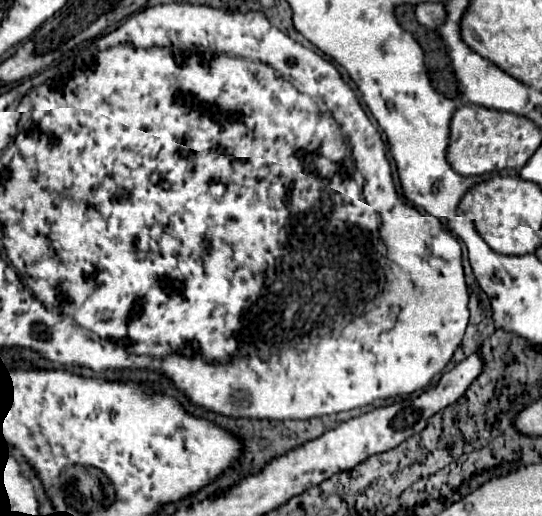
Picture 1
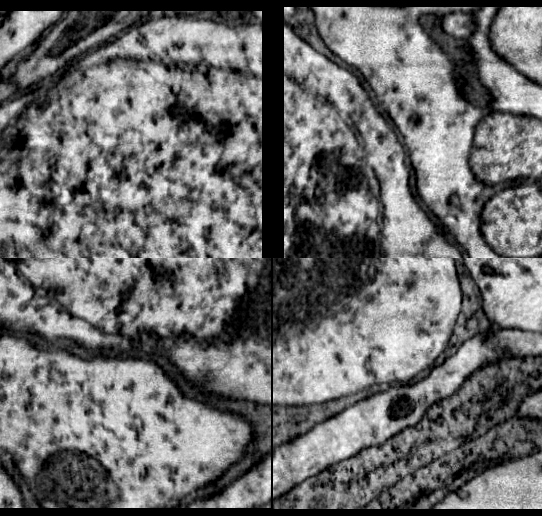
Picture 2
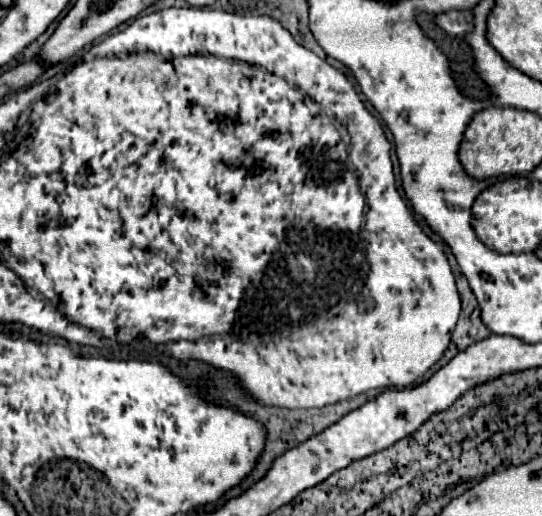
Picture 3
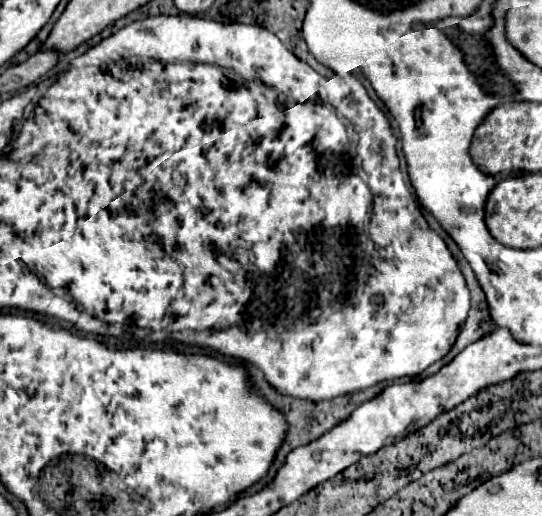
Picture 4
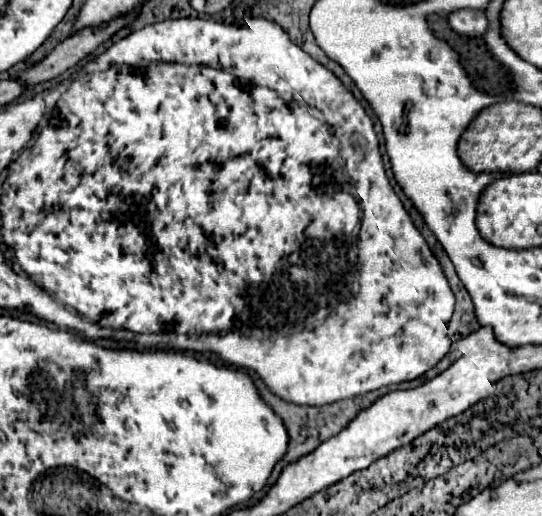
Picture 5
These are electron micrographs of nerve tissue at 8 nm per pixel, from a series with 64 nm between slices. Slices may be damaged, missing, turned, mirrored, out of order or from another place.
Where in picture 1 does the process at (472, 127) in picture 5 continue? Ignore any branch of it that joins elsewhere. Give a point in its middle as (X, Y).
(481, 140)

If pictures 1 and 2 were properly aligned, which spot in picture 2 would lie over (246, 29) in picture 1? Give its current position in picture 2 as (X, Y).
(244, 42)

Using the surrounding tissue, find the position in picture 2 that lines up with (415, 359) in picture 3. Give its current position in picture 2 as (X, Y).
(416, 351)

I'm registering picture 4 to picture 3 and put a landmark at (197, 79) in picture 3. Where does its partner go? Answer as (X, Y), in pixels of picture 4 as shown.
(187, 84)

